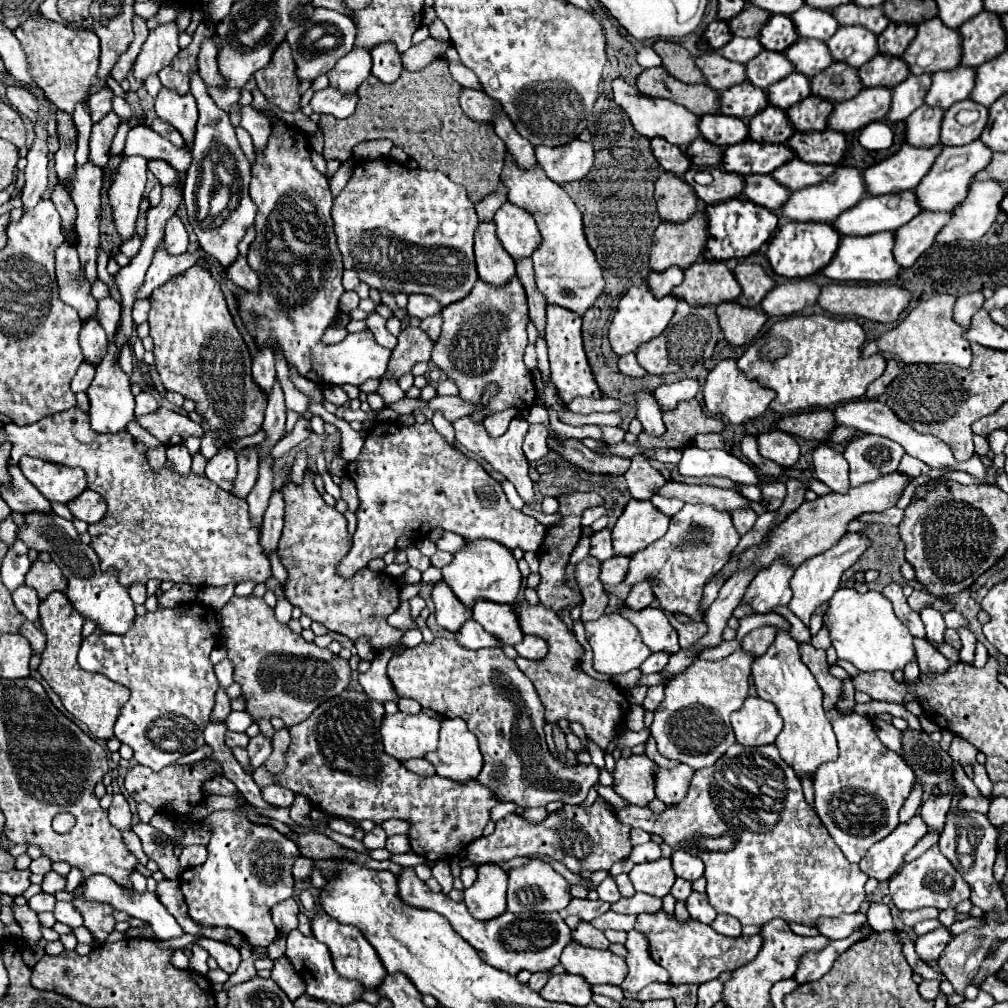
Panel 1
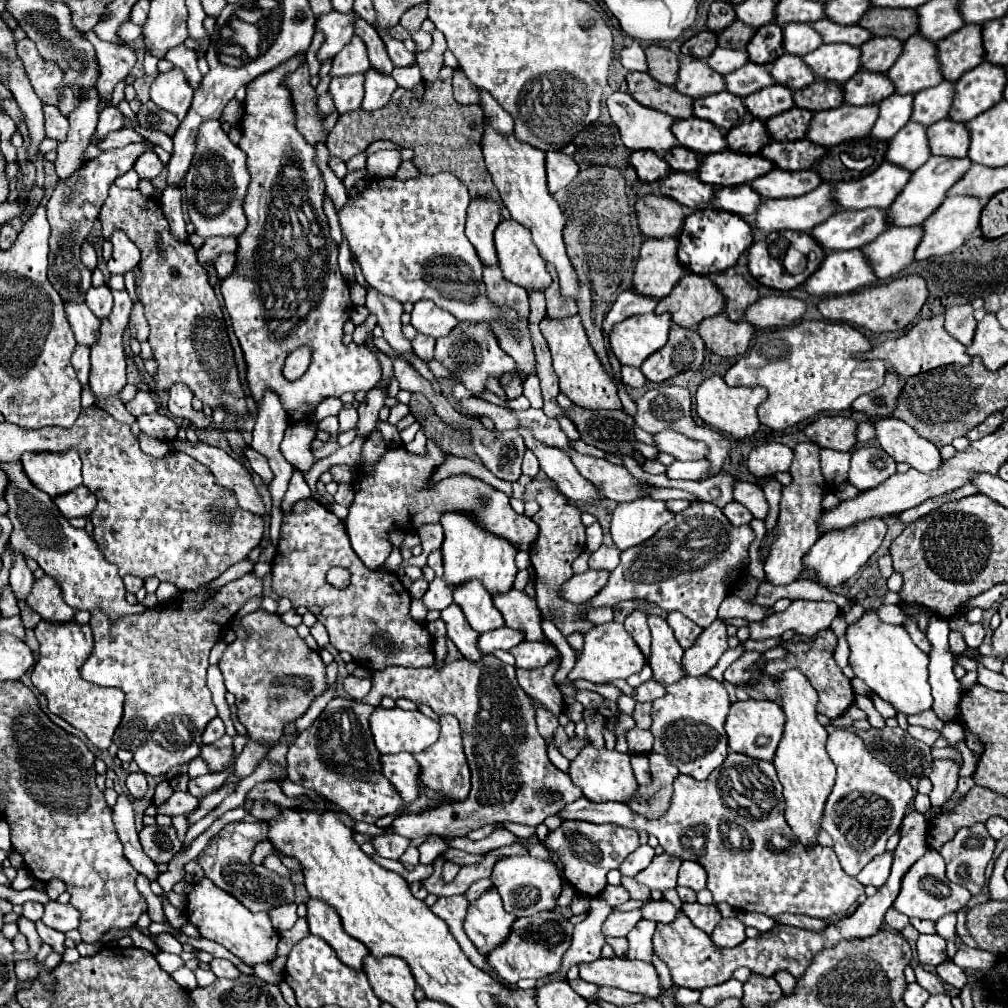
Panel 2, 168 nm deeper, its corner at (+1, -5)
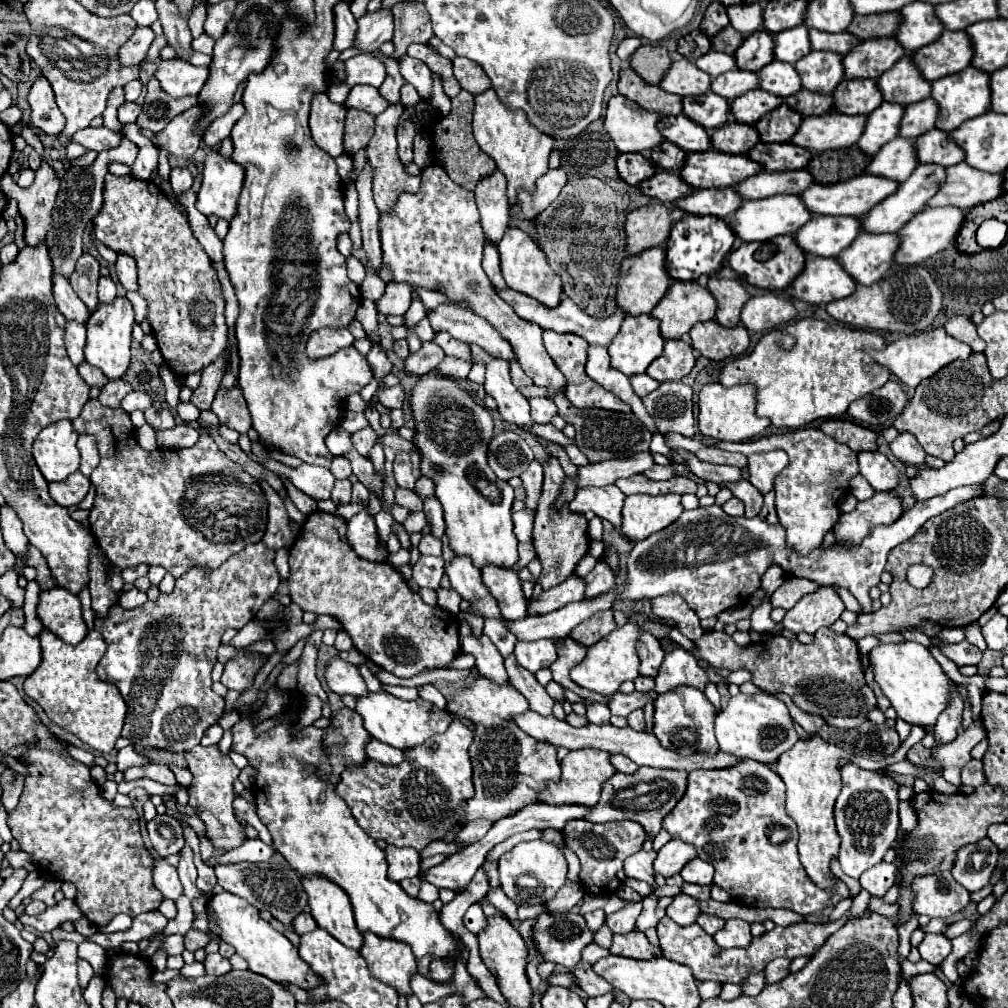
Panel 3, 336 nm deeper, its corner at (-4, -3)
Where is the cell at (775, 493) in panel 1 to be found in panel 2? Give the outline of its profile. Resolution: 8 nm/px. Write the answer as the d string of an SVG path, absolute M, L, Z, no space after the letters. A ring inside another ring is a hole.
M735 480L733 482L733 498L737 502L741 502L743 506L747 506L755 518L761 518L761 520L765 518L767 500L763 498L763 490L759 486L743 482L743 480Z

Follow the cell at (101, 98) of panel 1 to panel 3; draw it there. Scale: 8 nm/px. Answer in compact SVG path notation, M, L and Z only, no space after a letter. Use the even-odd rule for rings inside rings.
M136 28L134 36L124 42L118 50L118 58L122 66L136 66L146 58L146 52L154 40L152 28Z

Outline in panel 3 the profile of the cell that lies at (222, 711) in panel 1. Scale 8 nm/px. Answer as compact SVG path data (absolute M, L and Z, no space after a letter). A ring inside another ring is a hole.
M220 724L210 726L210 728L204 732L204 738L202 738L202 742L200 742L200 744L204 744L204 746L218 744L218 742L220 742L220 738L222 738L222 734L224 734L224 730L222 730L222 726L220 726Z

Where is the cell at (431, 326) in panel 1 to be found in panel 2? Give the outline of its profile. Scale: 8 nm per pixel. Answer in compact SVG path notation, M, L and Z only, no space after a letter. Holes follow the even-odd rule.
M417 334L415 340L411 342L413 344L413 352L423 360L423 362L429 362L433 360L433 350L435 350L435 340L431 336L423 336L423 334Z

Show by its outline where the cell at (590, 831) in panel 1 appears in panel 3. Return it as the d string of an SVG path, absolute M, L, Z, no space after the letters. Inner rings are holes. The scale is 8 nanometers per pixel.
M572 820L562 830L564 844L576 852L580 858L582 870L580 870L580 884L588 894L594 896L610 896L620 886L620 880L616 878L616 872L622 870L622 862L626 856L636 854L646 838L646 832L636 822L604 822L594 824L588 820Z

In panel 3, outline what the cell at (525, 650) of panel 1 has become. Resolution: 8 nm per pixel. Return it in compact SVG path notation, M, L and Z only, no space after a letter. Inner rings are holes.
M564 638L552 642L516 642L514 656L526 670L538 672L540 668L548 668L552 662L556 662L562 642Z

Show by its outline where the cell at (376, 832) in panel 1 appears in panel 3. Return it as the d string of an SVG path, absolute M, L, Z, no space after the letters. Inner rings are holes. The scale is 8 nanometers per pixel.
M368 742L368 748L366 748L366 754L368 758L376 760L376 762L382 762L386 766L396 766L404 760L404 752L398 750L398 748L392 748L388 744L382 744L382 742Z

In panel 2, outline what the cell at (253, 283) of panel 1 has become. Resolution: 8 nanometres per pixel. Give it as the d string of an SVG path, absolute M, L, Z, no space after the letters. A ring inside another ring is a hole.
M227 254L217 256L213 266L215 266L217 274L219 274L221 278L225 278L225 276L227 276L227 274L231 274L231 272L233 272L233 268L235 268L235 256L227 256Z

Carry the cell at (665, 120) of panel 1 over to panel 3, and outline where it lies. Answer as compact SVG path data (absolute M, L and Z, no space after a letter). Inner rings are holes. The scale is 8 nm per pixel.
M620 94L610 98L604 118L604 126L616 142L616 148L620 152L640 154L646 154L664 142L664 136L658 130L658 122L660 114L648 112Z

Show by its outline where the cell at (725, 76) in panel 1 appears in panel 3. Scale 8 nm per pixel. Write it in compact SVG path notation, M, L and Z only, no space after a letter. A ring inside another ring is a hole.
M682 58L680 62L672 62L668 74L660 82L660 86L666 92L678 94L678 96L706 94L710 90L710 84L712 84L712 76L696 68L696 64L686 58Z

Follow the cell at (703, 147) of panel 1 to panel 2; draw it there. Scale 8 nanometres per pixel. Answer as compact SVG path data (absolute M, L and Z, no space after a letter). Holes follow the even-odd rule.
M675 146L663 154L663 160L671 166L675 172L697 172L699 168L699 156L683 146Z

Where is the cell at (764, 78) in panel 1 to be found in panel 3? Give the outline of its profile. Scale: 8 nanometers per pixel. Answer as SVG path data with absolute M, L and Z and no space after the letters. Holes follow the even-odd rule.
M732 70L728 74L720 74L712 80L712 92L728 98L728 100L734 100L742 94L746 94L748 90L754 90L756 86L760 86L760 78L756 72L750 72L750 70Z

